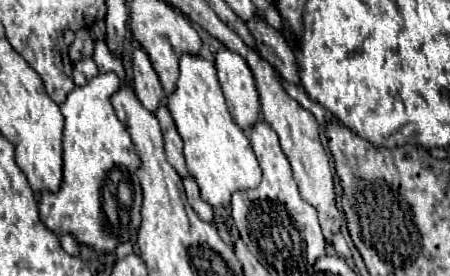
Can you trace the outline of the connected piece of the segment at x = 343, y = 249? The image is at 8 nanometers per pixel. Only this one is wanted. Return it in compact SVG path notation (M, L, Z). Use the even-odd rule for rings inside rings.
M337 234L334 236L332 240L332 247L340 256L344 255L345 258L349 259L352 257L352 252L341 234Z

